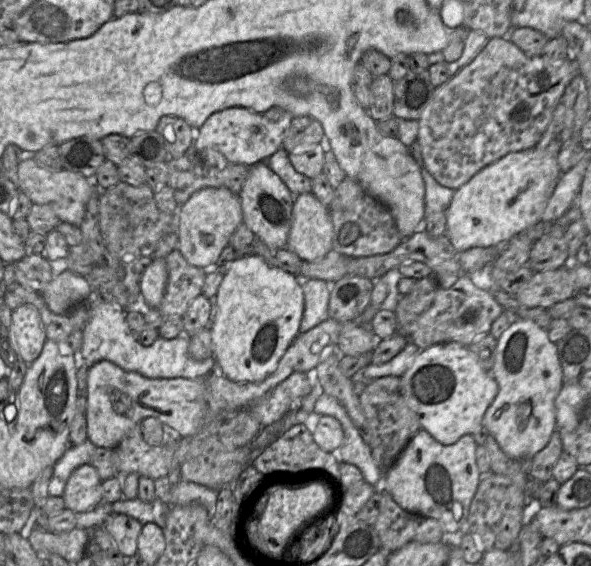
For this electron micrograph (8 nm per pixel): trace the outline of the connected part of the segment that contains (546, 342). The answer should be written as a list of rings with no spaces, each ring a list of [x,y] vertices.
[[[516,318],[497,339],[491,374],[498,384],[498,393],[484,413],[483,426],[509,457],[530,460],[547,445],[556,430],[555,399],[564,384],[556,343],[550,341],[546,329],[531,320]]]

